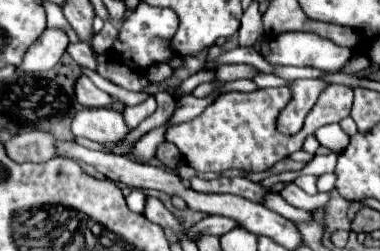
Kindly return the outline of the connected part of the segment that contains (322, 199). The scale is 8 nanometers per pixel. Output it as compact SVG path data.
M294 182L288 183L280 194L290 205L308 211L325 206L330 198L330 192L308 195Z

